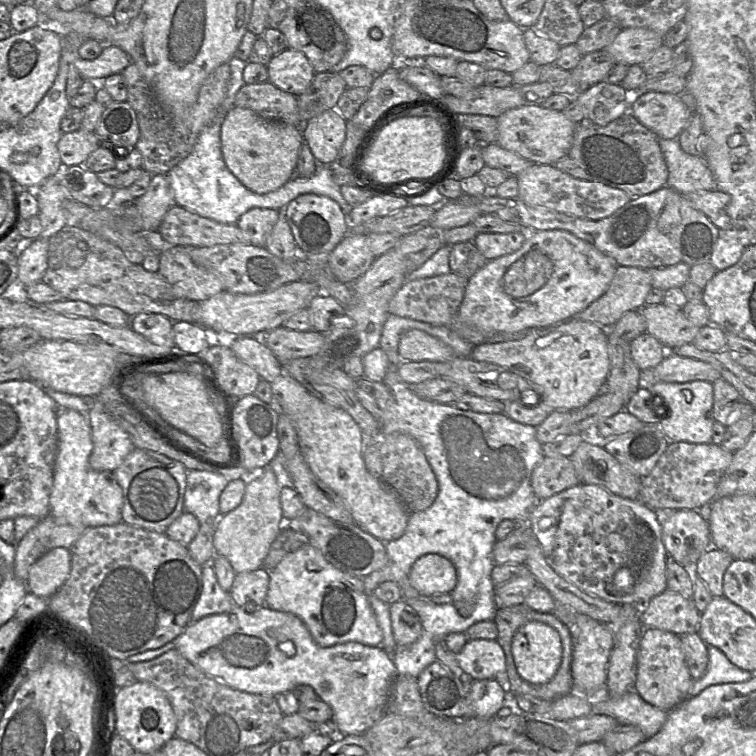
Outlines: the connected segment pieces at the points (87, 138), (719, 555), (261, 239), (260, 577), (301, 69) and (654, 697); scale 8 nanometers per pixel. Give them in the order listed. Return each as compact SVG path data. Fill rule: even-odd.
M78 129L62 134L58 141L58 152L64 167L82 165L87 157L100 146L100 141L93 131Z
M711 546L693 567L712 597L723 596L723 576L733 560L729 553Z
M252 208L242 214L236 224L248 235L251 244L265 247L268 235L278 218L278 210Z
M263 567L250 572L237 573L230 589L234 605L242 608L247 602L254 602L257 607L266 606L269 580L269 571Z
M290 48L273 55L266 67L268 81L294 96L305 92L315 76L307 57Z
M644 628L637 653L637 676L634 690L652 706L670 711L689 698L693 679L684 659L679 635L657 628Z

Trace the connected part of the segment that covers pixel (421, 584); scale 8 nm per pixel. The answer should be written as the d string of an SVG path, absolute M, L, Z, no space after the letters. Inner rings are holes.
M429 553L419 557L409 573L409 583L420 595L451 593L457 585L457 570L446 557Z

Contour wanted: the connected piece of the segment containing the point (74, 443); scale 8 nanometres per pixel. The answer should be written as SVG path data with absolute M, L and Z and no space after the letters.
M58 408L57 429L58 451L49 498L50 516L57 523L80 528L122 522L123 492L114 472L93 470L88 462L93 442L87 415L72 409Z

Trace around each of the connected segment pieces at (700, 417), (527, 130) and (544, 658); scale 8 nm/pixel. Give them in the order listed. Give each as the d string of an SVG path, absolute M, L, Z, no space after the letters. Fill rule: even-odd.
M692 381L686 383L656 382L647 384L649 391L654 395L654 406L658 399L666 407L666 414L660 409L663 416L659 427L670 442L687 442L690 444L712 443L712 428L715 420L713 418L713 384L707 381ZM684 390L689 390L693 397L687 402Z
M525 104L500 115L497 118L497 126L496 144L500 147L534 163L554 165L559 159L568 156L576 123L561 111Z
M530 621L516 631L511 650L519 675L532 684L545 684L554 677L563 651L559 633L539 621Z

